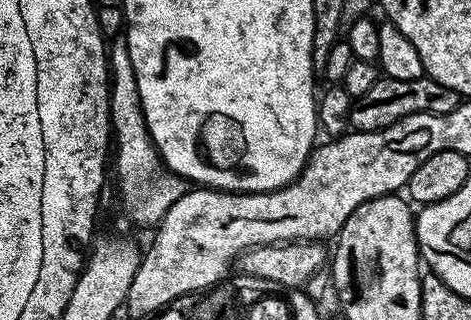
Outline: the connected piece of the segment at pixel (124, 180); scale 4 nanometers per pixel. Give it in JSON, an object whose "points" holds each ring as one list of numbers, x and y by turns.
{"points":[[123,33,117,34,114,41,112,39,110,42,107,58,110,64,109,118,115,146,113,162,115,161,115,171,123,209,135,224,153,229,161,223,163,216,166,215,171,205,179,197,185,196,189,190,192,190,193,185,188,179,175,174,169,167,166,167,153,144,153,139,146,127,145,114,142,111,142,99,139,95,138,81,135,79,135,69,131,64,130,49]]}

